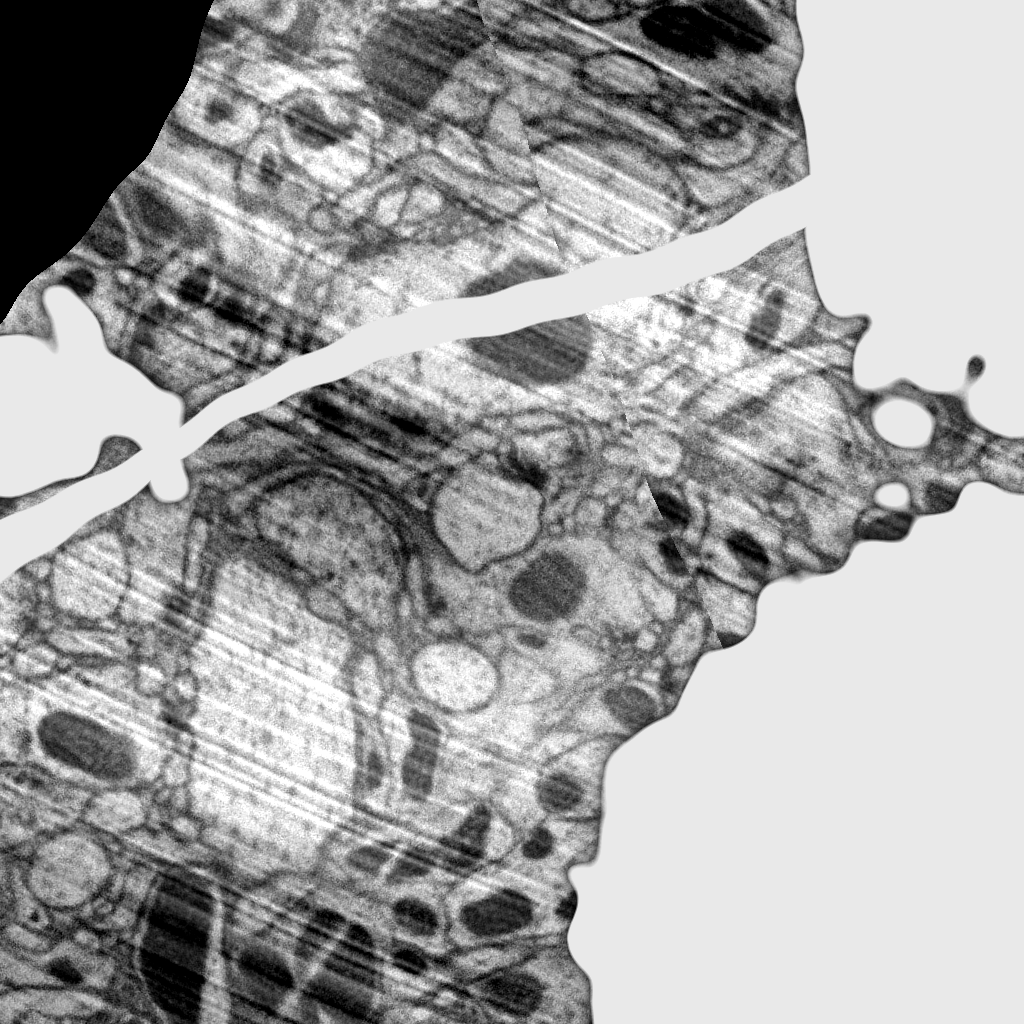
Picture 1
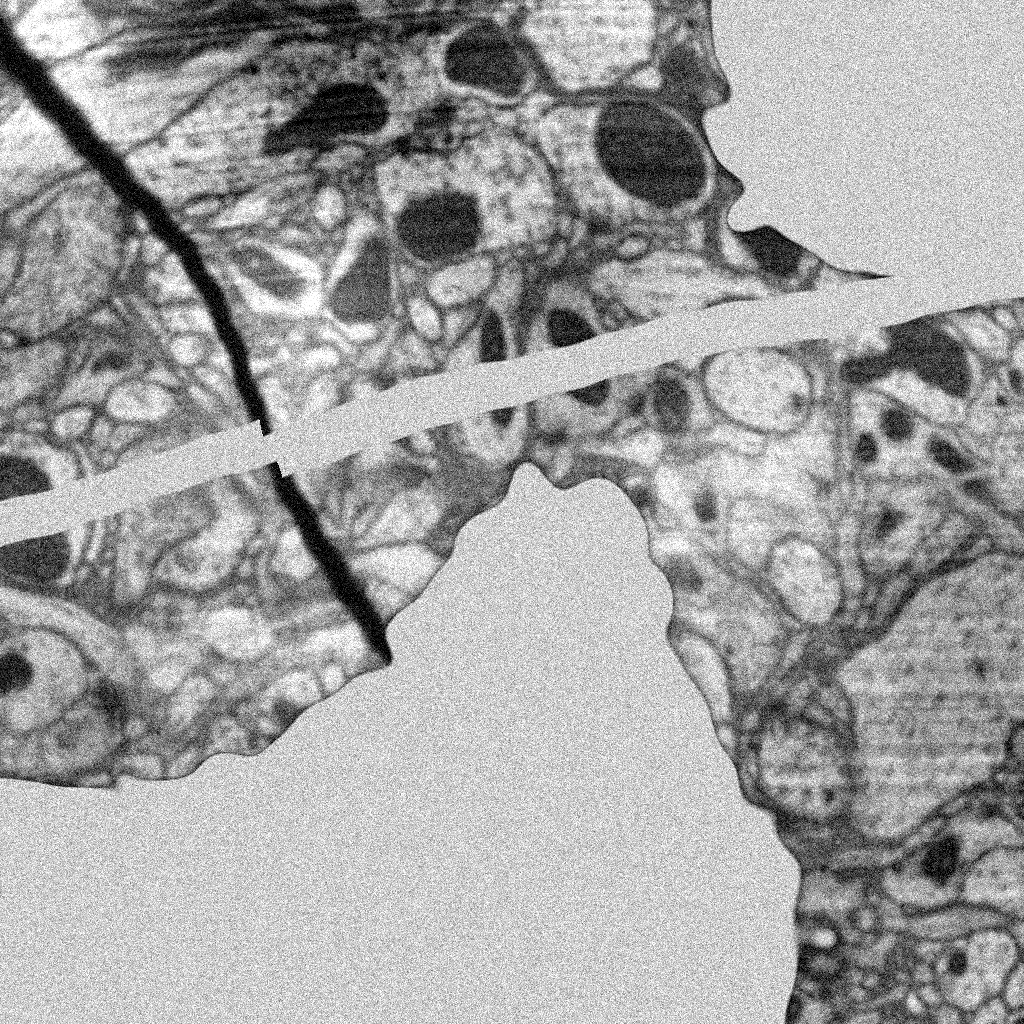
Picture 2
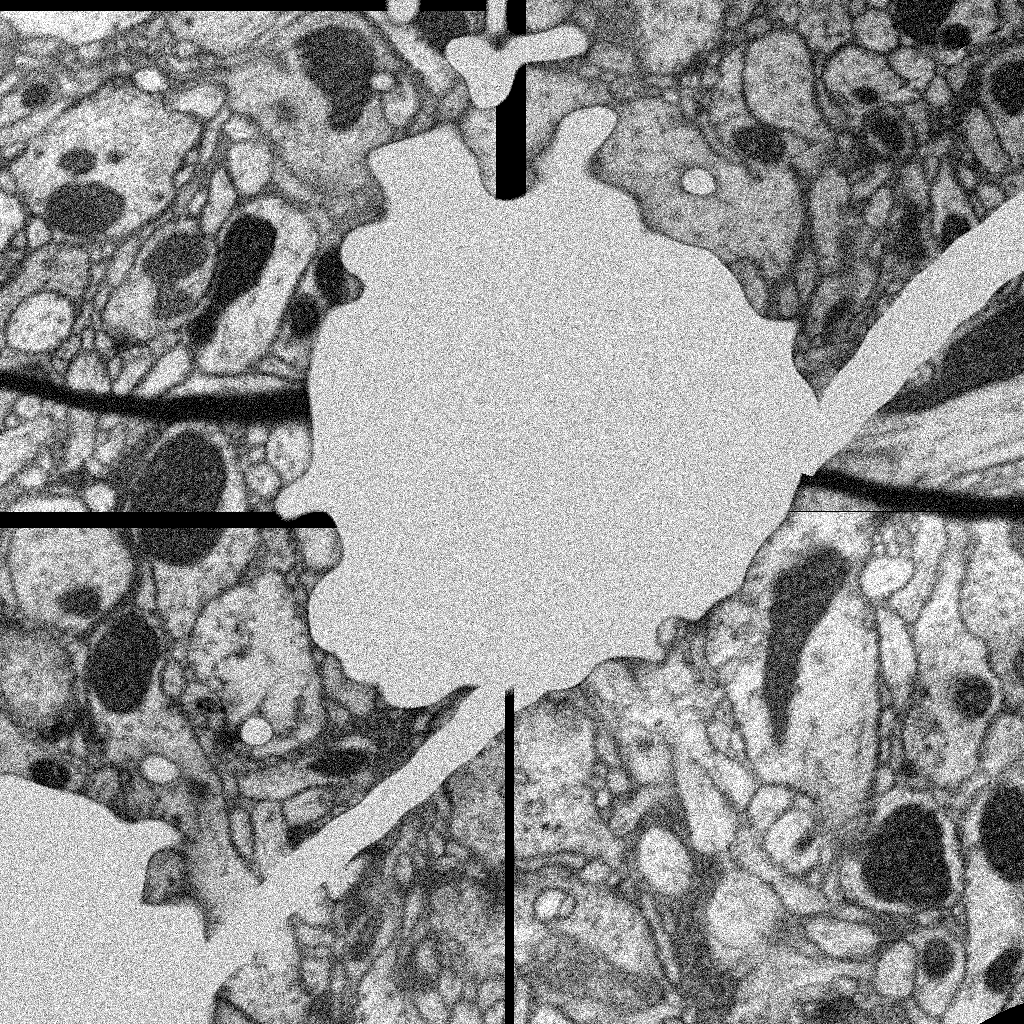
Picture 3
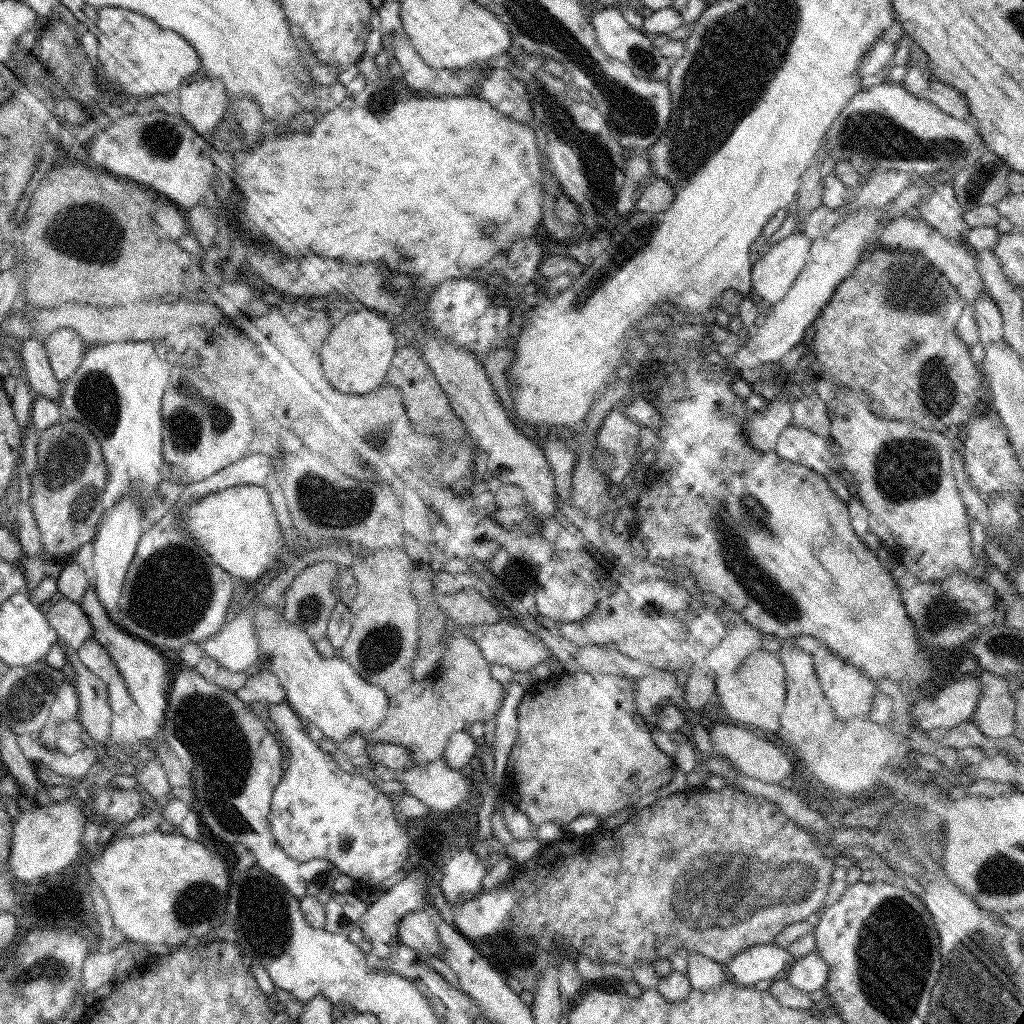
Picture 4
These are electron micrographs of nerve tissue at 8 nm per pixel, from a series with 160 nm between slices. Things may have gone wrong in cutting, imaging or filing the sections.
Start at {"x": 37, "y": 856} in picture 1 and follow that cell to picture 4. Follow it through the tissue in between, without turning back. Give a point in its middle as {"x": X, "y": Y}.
{"x": 139, "y": 57}

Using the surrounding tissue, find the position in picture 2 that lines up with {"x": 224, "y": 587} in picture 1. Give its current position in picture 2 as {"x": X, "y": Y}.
{"x": 924, "y": 793}

